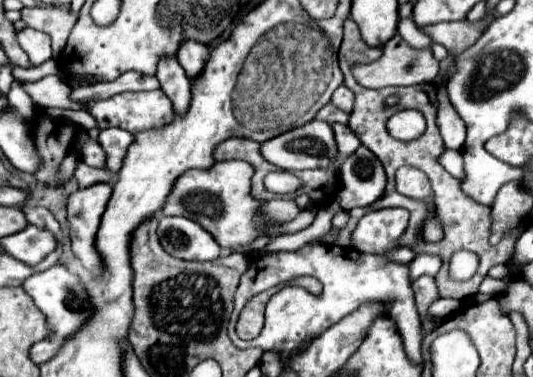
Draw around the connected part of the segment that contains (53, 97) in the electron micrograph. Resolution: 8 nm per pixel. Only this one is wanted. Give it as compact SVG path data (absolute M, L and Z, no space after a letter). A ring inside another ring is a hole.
M50 75L34 83L22 83L24 91L32 97L36 105L44 107L64 107L64 109L84 110L86 106L82 103L70 101L70 85L62 83L58 77Z

